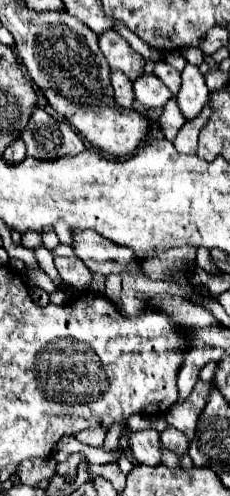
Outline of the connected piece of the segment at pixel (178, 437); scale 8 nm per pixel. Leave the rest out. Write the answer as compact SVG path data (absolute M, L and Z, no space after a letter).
M168 426L166 430L162 430L160 438L162 438L164 448L168 448L168 450L180 454L180 456L188 450L188 444L190 444L190 442L184 438L184 434L180 434L180 432L178 432L176 428L172 428L172 426Z

